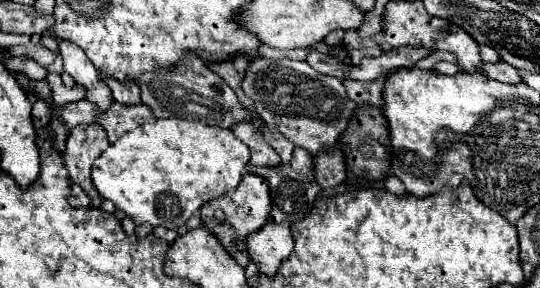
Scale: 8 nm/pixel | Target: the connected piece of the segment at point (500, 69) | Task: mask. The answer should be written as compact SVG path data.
M486 61L486 63L480 65L480 69L482 69L484 75L494 77L494 79L504 81L504 83L518 83L518 81L520 81L518 71L516 71L514 67L510 67L508 63L504 63L504 61L496 61L496 63Z

